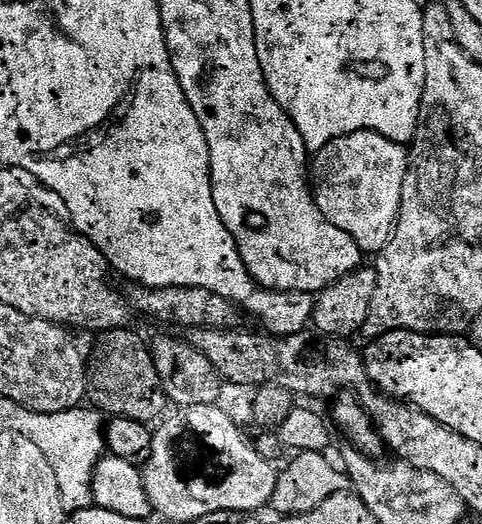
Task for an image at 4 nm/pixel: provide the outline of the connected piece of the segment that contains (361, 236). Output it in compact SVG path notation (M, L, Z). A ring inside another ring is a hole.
M362 129L330 141L324 149L318 150L316 157L319 158L316 161L314 158L313 192L317 207L325 219L333 223L333 227L345 231L345 235L353 238L364 254L382 254L395 233L395 222L403 210L405 194L409 189L409 174L413 169L413 161L407 158L407 152L408 146L398 145L396 141L390 141L385 135L374 133L371 129Z

